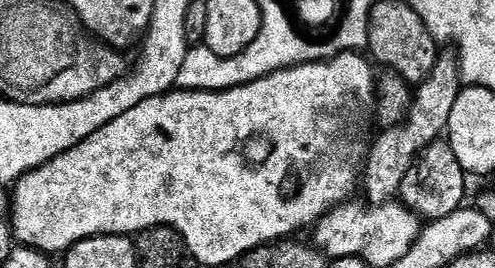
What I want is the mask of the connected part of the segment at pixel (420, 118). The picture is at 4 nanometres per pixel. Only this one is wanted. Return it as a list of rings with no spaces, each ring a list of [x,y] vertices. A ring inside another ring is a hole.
[[[442,52],[431,76],[418,86],[410,114],[404,124],[382,130],[370,146],[366,161],[366,200],[372,205],[390,204],[401,192],[402,185],[410,178],[419,156],[434,142],[438,142],[448,130],[451,110],[463,85],[460,62],[454,52]]]

